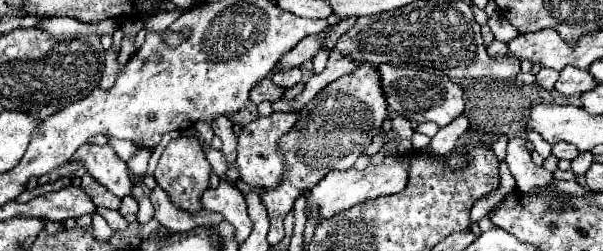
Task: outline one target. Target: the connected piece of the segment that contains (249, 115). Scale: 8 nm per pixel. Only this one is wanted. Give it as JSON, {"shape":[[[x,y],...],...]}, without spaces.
{"shape":[[[248,103],[248,107],[246,109],[242,109],[238,115],[228,115],[228,119],[230,121],[234,121],[236,125],[246,125],[246,123],[250,123],[250,121],[254,121],[258,117],[258,111],[256,111],[256,105],[254,103]]]}

